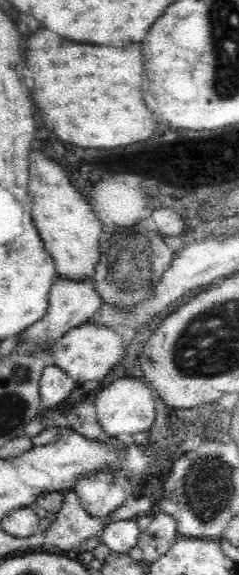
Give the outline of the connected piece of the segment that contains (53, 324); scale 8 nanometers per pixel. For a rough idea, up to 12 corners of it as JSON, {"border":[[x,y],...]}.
{"border":[[92,278],[56,279],[43,317],[19,333],[39,346],[89,322]]}

